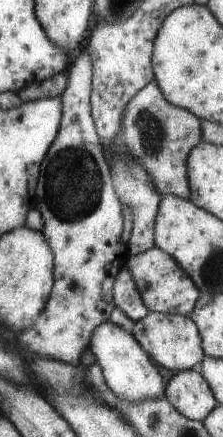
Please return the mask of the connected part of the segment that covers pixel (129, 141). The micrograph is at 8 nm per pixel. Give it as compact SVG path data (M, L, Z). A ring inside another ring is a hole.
M147 83L125 107L123 113L123 131L117 137L117 145L127 149L133 157L139 159L143 169L151 175L157 191L165 195L175 195L189 201L189 179L187 179L187 155L201 141L201 119L193 117L191 111L175 107L159 91L157 83Z

